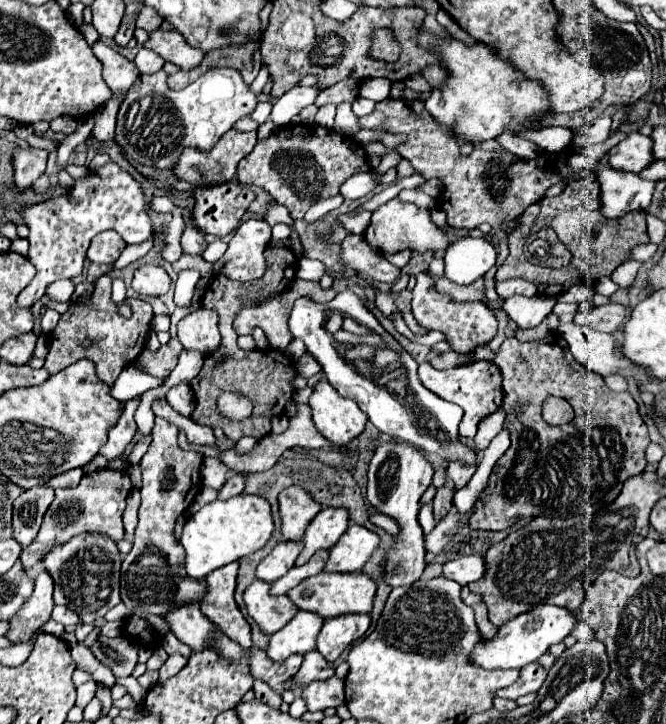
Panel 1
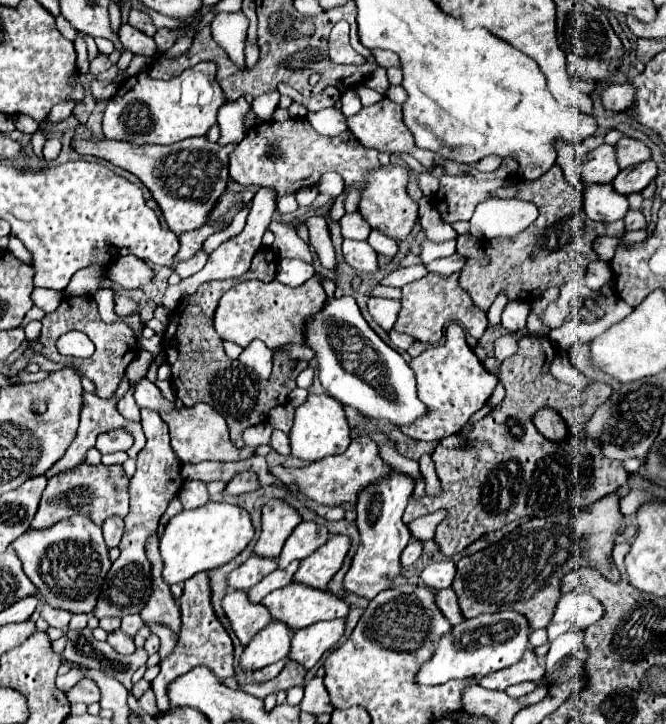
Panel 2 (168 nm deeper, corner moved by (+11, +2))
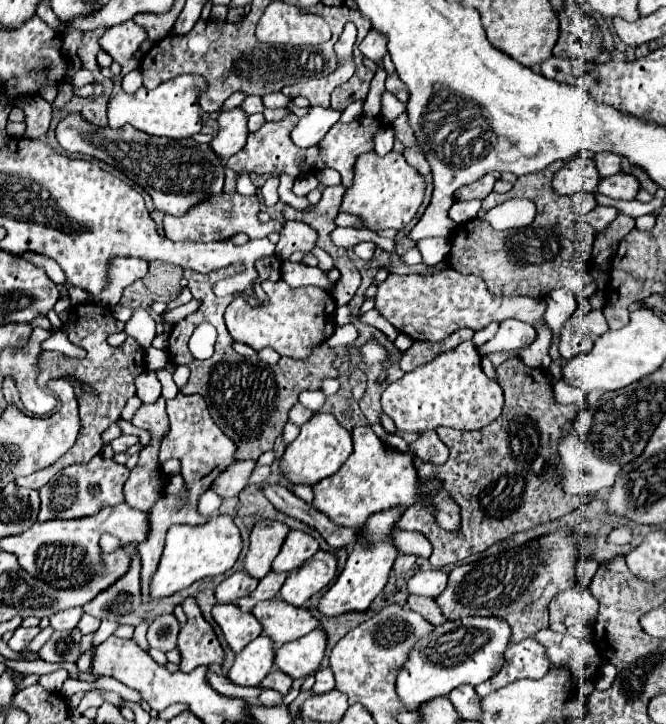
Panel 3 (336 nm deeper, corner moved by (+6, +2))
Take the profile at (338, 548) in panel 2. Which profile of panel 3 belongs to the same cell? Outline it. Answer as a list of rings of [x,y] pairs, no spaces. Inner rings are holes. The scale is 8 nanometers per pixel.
[[[319,551],[309,559],[309,563],[293,569],[283,583],[279,595],[281,599],[305,605],[315,593],[325,589],[337,575],[337,555],[333,551]]]

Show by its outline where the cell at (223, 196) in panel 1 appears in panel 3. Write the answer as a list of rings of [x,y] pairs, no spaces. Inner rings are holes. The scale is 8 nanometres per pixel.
[[[272,176],[261,187],[262,197],[266,206],[273,206],[279,201],[278,196],[279,176]]]

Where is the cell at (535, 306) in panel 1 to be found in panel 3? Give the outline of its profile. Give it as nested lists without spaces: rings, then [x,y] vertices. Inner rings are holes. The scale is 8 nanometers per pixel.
[[[505,319],[501,321],[497,335],[479,347],[479,355],[487,357],[497,351],[519,351],[521,347],[531,345],[535,337],[537,331],[531,325],[517,319]]]

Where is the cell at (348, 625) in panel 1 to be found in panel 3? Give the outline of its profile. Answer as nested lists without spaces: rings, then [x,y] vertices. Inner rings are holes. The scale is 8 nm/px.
[[[317,627],[309,635],[277,647],[275,665],[279,671],[291,675],[293,679],[313,675],[319,669],[325,647],[327,647],[327,633]]]

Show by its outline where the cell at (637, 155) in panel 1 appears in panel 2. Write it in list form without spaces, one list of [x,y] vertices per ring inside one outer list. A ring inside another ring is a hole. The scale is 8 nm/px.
[[[600,145],[580,157],[580,179],[584,183],[612,183],[618,171],[616,149],[612,145]]]

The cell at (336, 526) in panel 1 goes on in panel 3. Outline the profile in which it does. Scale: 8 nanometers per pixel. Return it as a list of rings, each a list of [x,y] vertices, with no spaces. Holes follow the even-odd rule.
[[[291,531],[271,569],[277,573],[293,571],[301,567],[305,561],[309,561],[317,551],[319,551],[319,543],[313,535],[303,531]]]

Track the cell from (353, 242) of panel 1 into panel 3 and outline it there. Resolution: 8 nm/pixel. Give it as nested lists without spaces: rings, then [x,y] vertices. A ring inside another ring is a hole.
[[[361,241],[361,243],[357,243],[355,247],[353,247],[353,251],[355,251],[355,255],[359,257],[359,259],[363,259],[363,261],[371,261],[373,259],[373,253],[375,253],[375,243],[371,243],[371,241]]]

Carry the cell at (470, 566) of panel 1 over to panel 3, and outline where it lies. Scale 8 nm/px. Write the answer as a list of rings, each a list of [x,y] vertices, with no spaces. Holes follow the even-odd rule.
[[[429,569],[429,571],[419,571],[409,579],[409,593],[413,595],[429,595],[437,597],[445,585],[447,585],[449,575],[443,569]]]

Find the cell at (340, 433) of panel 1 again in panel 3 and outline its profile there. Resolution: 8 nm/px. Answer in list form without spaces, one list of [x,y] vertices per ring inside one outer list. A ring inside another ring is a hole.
[[[313,413],[313,417],[305,425],[301,425],[299,437],[285,449],[285,455],[281,457],[281,467],[287,473],[287,481],[313,485],[325,479],[325,475],[333,475],[351,455],[351,451],[353,451],[351,431],[347,431],[331,413]]]

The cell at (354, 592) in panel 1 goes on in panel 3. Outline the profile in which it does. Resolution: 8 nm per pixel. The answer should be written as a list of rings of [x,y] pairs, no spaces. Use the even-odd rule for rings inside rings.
[[[273,597],[269,601],[257,603],[253,615],[263,625],[263,635],[271,637],[275,645],[283,645],[295,641],[313,629],[317,629],[319,619],[311,615],[307,607],[295,607],[281,597]]]

